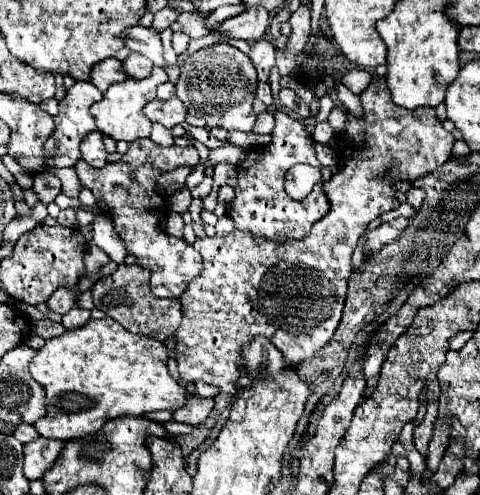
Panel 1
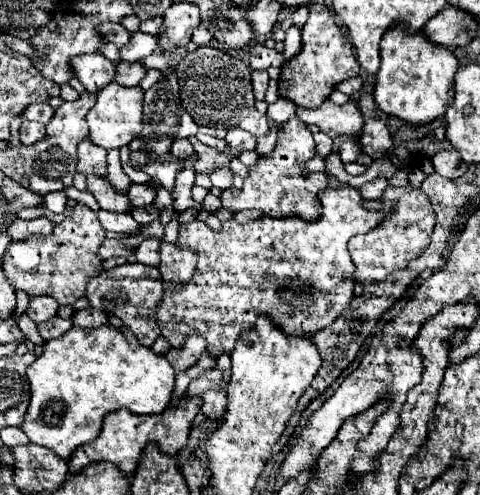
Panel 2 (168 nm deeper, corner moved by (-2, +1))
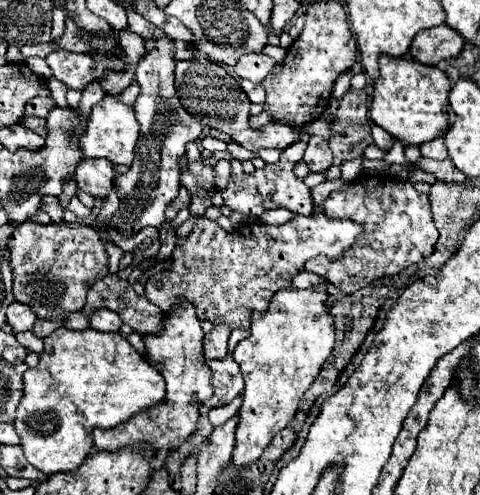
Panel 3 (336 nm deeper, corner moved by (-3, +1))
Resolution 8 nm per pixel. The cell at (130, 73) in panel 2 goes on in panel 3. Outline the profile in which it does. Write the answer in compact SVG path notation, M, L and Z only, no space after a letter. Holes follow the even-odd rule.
M107 72L105 76L101 76L99 80L97 80L99 84L101 84L101 88L105 90L105 94L113 94L113 96L119 96L131 82L133 82L133 76L131 76L131 72Z

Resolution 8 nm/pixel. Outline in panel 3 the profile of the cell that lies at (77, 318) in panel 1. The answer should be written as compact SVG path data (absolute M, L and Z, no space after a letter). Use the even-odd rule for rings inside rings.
M101 308L99 312L95 312L91 316L91 328L101 330L101 332L119 332L121 324L123 324L123 320L115 312L105 310L105 308Z

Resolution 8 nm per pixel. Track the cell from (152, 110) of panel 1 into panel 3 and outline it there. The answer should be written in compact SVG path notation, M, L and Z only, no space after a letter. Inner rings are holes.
M159 38L155 48L147 52L135 70L135 80L141 86L141 94L135 102L135 116L141 126L135 146L135 160L131 168L117 176L113 186L117 188L121 206L119 216L111 218L111 228L121 234L137 234L139 230L153 226L157 230L165 224L165 208L179 194L179 160L185 156L185 146L195 142L203 134L203 126L185 112L173 86L173 42Z

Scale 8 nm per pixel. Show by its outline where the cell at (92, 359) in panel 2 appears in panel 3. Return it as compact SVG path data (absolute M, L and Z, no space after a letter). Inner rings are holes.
M57 328L43 342L45 348L39 354L39 364L23 374L23 398L17 406L13 426L21 438L21 448L27 462L45 474L75 470L91 452L95 428L113 428L137 412L165 400L163 376L135 352L123 334L99 332L93 328L85 328L81 332Z

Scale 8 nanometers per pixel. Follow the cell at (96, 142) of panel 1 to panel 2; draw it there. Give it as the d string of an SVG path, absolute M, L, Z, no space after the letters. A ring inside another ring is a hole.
M84 138L78 144L78 172L82 174L96 174L96 176L106 176L106 150L92 144L90 138Z

